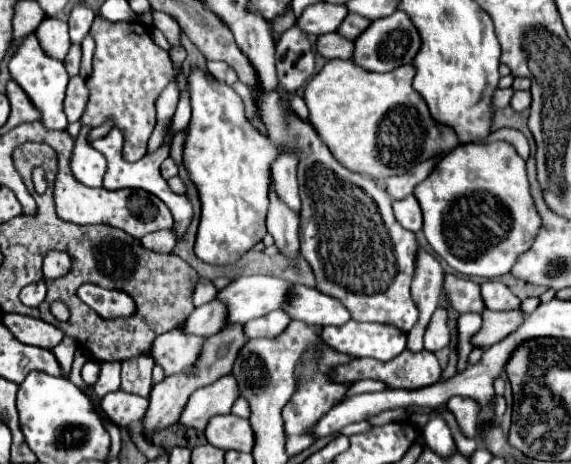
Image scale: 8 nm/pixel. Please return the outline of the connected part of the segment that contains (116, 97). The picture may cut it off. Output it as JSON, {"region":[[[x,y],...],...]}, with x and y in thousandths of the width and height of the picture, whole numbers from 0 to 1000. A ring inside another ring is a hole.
{"region":[[[166,37],[159,75],[170,101],[163,153],[152,170],[159,209],[142,265],[170,274],[194,252],[219,291],[215,338],[222,347],[240,347],[257,330],[257,304],[271,278],[271,213],[296,183],[303,162],[296,114],[264,84],[261,63],[247,50],[191,50]]]}

